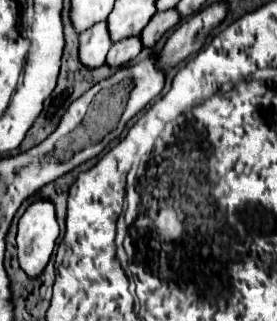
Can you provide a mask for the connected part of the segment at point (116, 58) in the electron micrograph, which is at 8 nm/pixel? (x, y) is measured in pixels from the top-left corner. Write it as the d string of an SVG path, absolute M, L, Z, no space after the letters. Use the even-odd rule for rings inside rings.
M138 36L120 40L120 42L112 44L112 48L110 48L108 56L106 56L106 64L114 66L114 68L122 68L122 66L130 64L134 58L138 58L140 52L142 52L142 46L140 46Z

